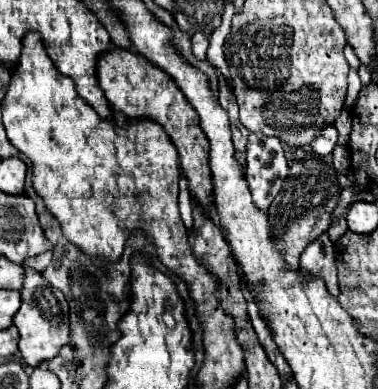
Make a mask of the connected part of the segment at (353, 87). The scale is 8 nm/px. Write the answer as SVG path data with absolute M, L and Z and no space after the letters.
M350 70L350 74L348 74L348 96L346 96L346 104L344 104L344 110L346 112L350 112L350 108L354 108L360 90L362 90L362 84L360 84L358 72L356 70Z

